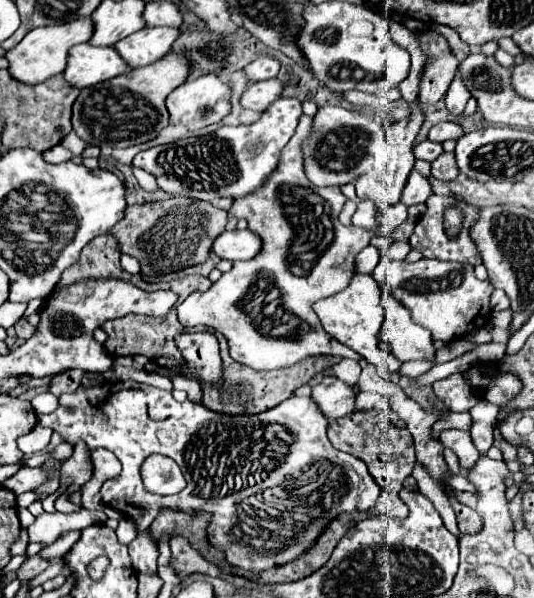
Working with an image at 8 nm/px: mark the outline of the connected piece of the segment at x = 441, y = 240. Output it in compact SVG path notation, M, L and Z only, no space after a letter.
M431 194L427 198L427 212L417 220L415 230L409 238L411 248L419 250L425 258L439 258L439 260L453 260L453 262L467 262L471 266L481 264L479 250L469 236L467 220L461 228L461 236L457 240L449 240L441 228L441 212L445 206L461 208L453 196L437 196Z

